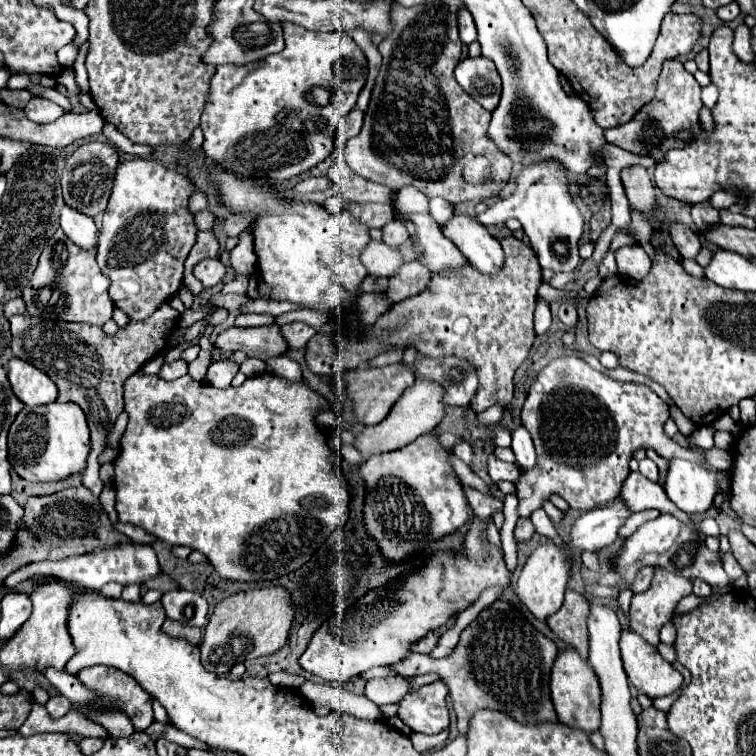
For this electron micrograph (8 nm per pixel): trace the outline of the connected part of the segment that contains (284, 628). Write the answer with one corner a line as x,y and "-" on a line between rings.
263,586
239,592
215,606
201,642
201,662
209,672
225,676
233,664
277,652
293,624
293,600
285,586

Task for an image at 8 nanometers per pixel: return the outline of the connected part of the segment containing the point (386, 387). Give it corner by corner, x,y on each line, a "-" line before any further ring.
391,364
391,366
383,366
383,368
351,370
351,372
343,374
343,380
345,380
345,386
347,386
347,394
353,400
357,422
361,422
365,426
379,424
389,414
389,410
393,408
393,404
397,402
401,392
407,386
415,384
413,370
409,366
405,366
405,364

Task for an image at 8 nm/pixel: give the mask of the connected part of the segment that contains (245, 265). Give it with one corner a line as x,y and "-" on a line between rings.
243,230
239,234
239,244
231,252
231,266
237,274
247,274
253,270
257,256
253,252
253,230

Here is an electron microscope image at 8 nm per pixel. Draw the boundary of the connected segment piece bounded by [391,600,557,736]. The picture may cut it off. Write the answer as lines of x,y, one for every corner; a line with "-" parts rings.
497,600
461,632
459,644
451,656
433,660
431,656
411,652
407,658
393,664
391,670
405,678
429,672
441,674
441,680
447,684
453,698
459,734
465,736
469,720
483,708
499,710
521,724
557,722
549,694
549,676
555,658
557,646
513,610
509,602

